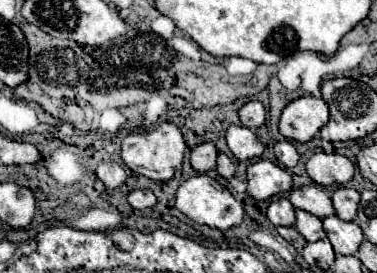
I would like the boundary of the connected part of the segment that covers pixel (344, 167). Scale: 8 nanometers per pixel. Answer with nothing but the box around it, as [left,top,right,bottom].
[306,152,354,186]

